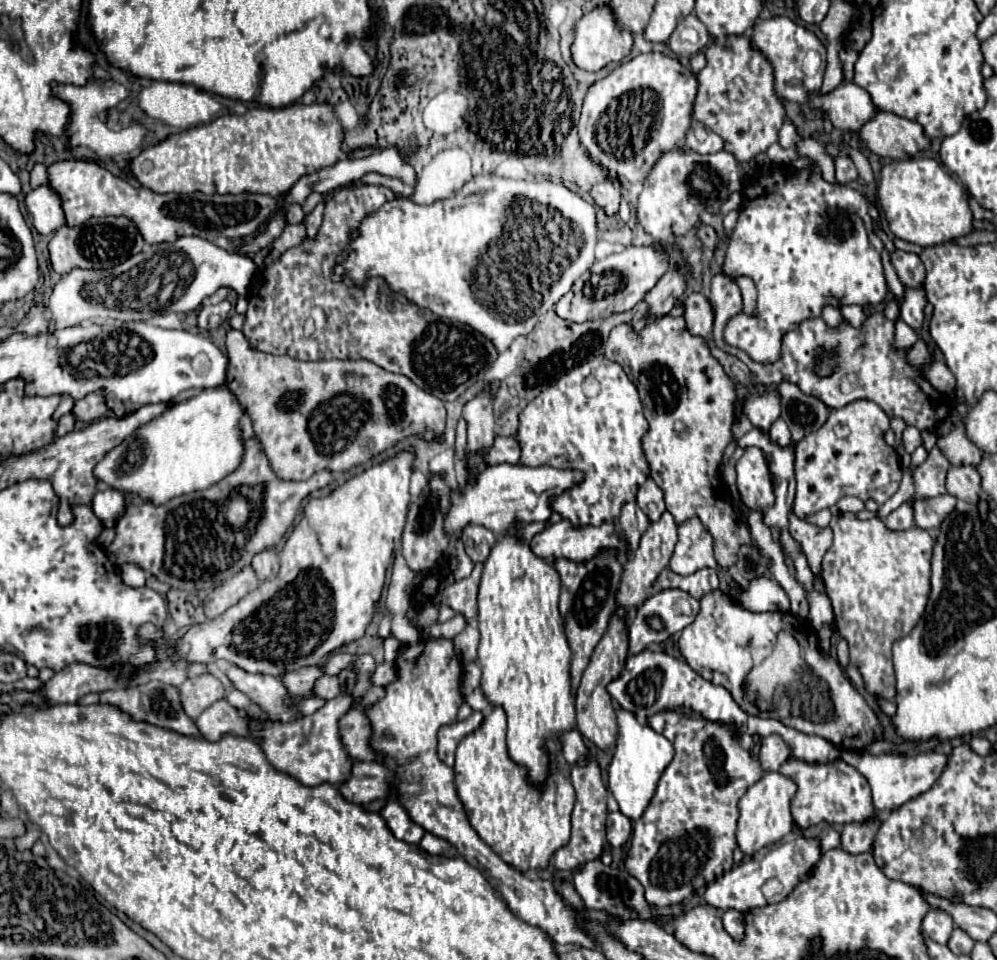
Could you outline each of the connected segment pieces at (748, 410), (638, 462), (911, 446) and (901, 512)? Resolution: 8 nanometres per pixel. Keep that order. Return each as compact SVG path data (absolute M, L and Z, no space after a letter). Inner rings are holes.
M769 388L759 394L747 396L743 404L743 414L759 430L769 430L769 426L781 416L781 394L775 388Z
M597 356L597 358L593 358L593 360L589 360L589 362L581 364L581 366L577 366L577 368L571 370L569 374L561 376L553 386L549 386L549 388L543 390L533 402L529 402L527 408L525 408L525 410L521 412L521 416L519 416L519 430L517 430L515 438L521 442L521 464L523 464L523 466L543 466L543 464L549 464L549 466L553 466L553 468L575 468L575 470L581 470L581 472L585 474L585 480L583 480L581 484L577 484L577 486L573 486L571 490L563 492L561 496L553 498L553 500L551 500L551 508L553 508L555 512L559 512L563 518L571 520L575 526L585 526L585 524L599 526L599 524L603 524L603 522L615 522L615 520L619 518L621 506L623 506L625 502L629 502L629 500L635 500L637 488L639 488L639 486L645 482L645 478L649 476L649 464L647 464L645 454L643 454L643 448L641 448L641 438L643 438L643 434L647 432L647 428L649 428L649 426L647 426L647 420L645 420L645 416L643 416L643 406L641 406L641 400L639 400L639 396L637 396L635 384L627 378L627 374L623 372L623 368L621 368L617 362L611 362L611 360L607 360L605 356Z
M907 428L907 430L903 432L903 446L905 446L905 450L907 450L909 454L913 454L913 450L915 450L917 446L921 446L921 432L919 432L917 428Z
M911 502L901 504L897 510L893 510L887 518L885 518L885 526L889 526L889 530L911 530L915 526L913 522L913 508Z

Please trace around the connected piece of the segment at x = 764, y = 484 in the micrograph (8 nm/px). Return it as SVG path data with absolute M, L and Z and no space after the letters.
M747 448L737 462L737 490L751 510L767 510L773 506L773 484L767 462L759 448Z

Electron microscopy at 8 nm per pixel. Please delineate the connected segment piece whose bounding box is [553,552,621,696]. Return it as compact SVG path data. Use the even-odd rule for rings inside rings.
M601 552L591 562L585 562L585 564L575 564L569 560L555 560L553 566L561 576L559 612L561 612L561 618L565 620L565 632L567 632L567 640L573 652L571 692L575 696L577 694L575 690L579 688L579 682L581 682L581 674L597 642L605 634L607 622L615 610L615 590L619 588L619 580L621 580L621 562L615 556L615 552Z

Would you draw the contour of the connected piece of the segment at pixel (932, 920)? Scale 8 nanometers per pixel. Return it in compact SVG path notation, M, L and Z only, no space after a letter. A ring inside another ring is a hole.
M929 910L923 918L923 934L927 938L933 938L939 944L947 944L953 930L953 918L945 914L945 910Z

